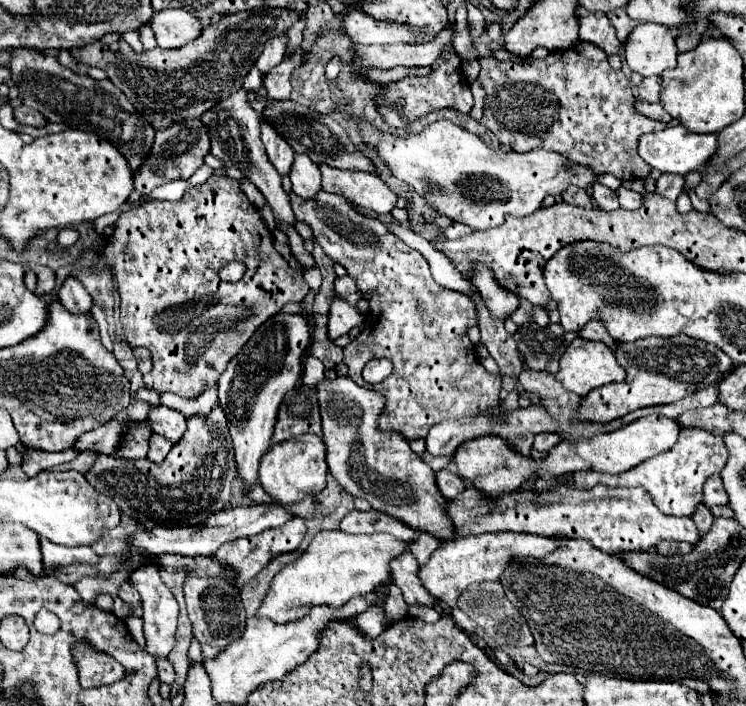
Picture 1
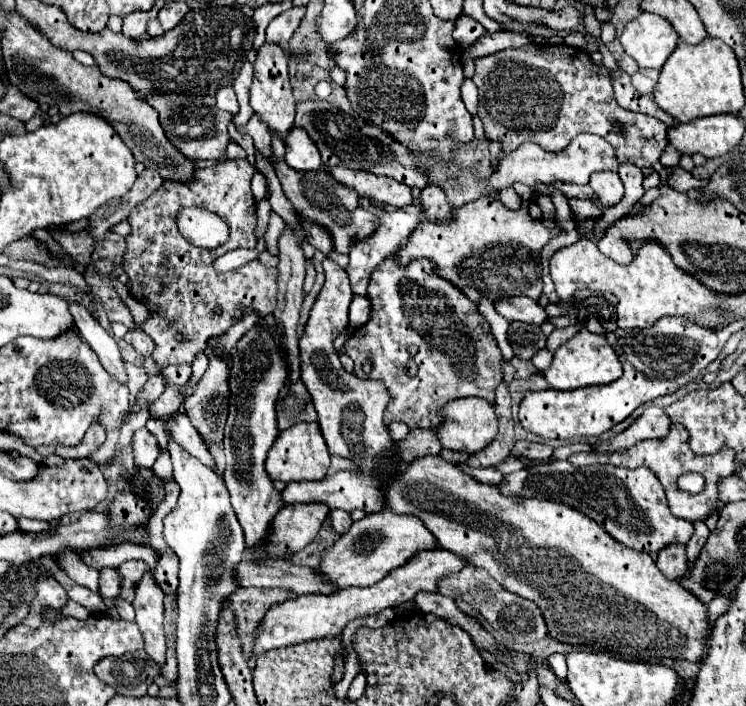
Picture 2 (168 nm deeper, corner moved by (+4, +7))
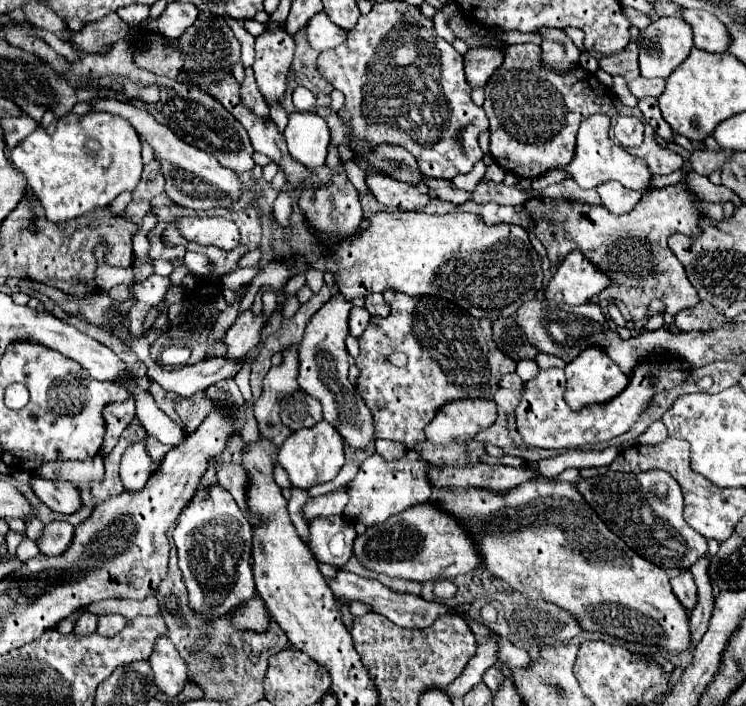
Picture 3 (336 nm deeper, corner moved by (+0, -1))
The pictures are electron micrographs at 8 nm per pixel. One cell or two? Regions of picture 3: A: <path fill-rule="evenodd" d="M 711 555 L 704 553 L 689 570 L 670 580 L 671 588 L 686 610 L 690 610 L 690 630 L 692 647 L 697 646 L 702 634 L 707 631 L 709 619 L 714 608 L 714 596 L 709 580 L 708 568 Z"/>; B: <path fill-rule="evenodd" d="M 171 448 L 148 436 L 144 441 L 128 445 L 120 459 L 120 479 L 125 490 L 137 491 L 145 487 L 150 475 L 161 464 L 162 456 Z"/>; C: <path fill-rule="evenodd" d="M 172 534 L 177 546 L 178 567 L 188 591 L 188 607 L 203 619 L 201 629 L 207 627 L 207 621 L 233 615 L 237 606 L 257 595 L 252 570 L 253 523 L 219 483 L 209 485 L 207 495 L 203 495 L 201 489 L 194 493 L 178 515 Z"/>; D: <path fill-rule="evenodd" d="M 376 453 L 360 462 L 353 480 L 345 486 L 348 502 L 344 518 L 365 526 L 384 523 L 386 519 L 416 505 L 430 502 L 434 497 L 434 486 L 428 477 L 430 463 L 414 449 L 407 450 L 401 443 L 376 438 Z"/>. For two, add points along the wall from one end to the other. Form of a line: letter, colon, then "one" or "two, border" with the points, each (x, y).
A: two, border (688, 570), (696, 587), (696, 602), (691, 610)
B: two, border (146, 440), (146, 450), (152, 457), (155, 468)
C: one
D: two, border (407, 451), (393, 459), (385, 459), (376, 452)

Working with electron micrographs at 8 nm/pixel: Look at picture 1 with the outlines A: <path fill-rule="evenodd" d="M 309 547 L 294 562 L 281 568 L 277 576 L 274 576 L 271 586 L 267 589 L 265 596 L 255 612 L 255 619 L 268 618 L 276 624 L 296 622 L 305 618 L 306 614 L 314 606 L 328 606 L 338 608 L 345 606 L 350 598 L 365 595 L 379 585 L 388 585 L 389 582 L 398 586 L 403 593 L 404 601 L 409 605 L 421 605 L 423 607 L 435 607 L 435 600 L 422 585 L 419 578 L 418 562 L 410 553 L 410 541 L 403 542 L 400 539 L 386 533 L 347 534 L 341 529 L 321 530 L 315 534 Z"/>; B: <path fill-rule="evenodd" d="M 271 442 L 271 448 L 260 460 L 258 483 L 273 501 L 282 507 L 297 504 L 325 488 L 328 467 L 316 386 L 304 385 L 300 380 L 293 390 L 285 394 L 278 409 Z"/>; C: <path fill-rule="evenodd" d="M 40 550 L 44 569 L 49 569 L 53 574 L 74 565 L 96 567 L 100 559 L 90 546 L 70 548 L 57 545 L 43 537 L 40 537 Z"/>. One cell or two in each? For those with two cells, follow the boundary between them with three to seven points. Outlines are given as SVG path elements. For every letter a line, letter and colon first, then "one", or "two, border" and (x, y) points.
A: two, border (409, 549), (406, 548), (398, 553), (389, 562), (390, 581)
B: two, border (321, 437), (312, 433), (305, 433), (272, 444)
C: one

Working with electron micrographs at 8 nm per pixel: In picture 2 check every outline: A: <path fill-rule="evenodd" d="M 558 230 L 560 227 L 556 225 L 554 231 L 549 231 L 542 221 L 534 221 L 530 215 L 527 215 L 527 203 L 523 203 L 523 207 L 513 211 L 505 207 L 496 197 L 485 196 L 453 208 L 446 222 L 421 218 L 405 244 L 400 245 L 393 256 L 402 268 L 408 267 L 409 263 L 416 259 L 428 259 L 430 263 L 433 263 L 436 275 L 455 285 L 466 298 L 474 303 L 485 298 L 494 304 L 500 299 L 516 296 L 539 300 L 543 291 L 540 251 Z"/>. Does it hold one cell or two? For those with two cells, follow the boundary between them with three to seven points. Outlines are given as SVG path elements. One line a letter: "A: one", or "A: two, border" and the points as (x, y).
A: one

